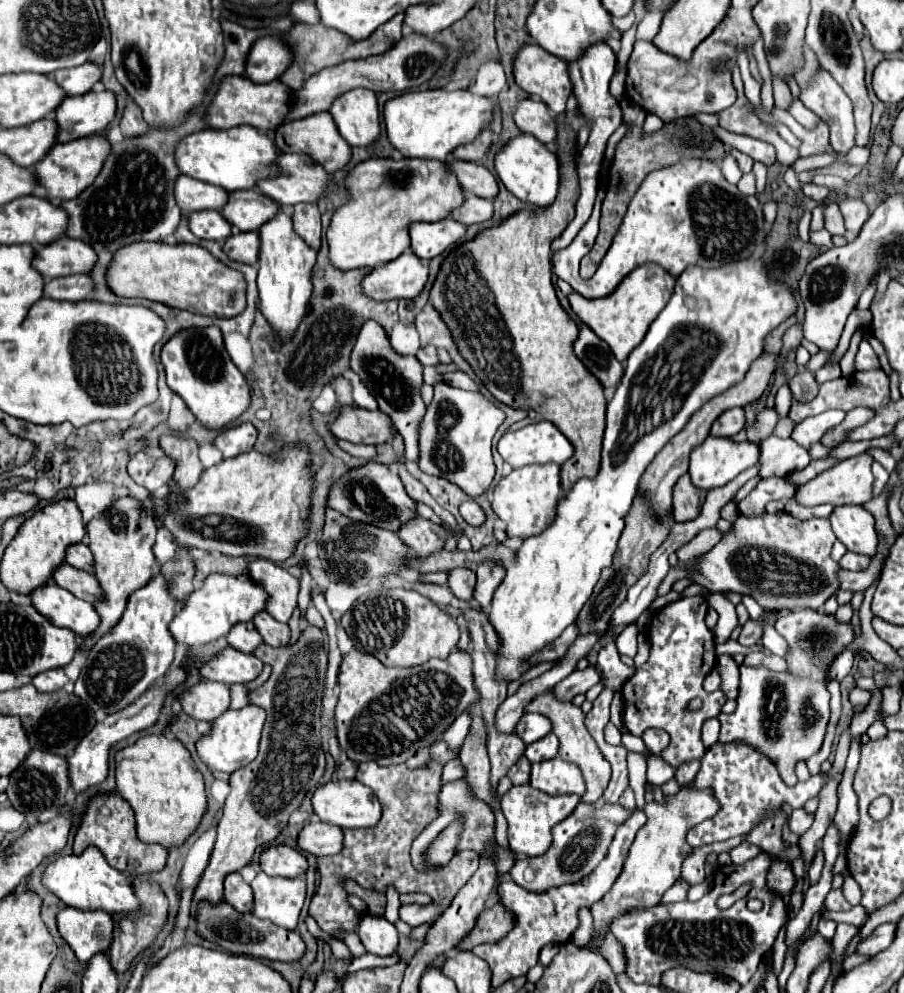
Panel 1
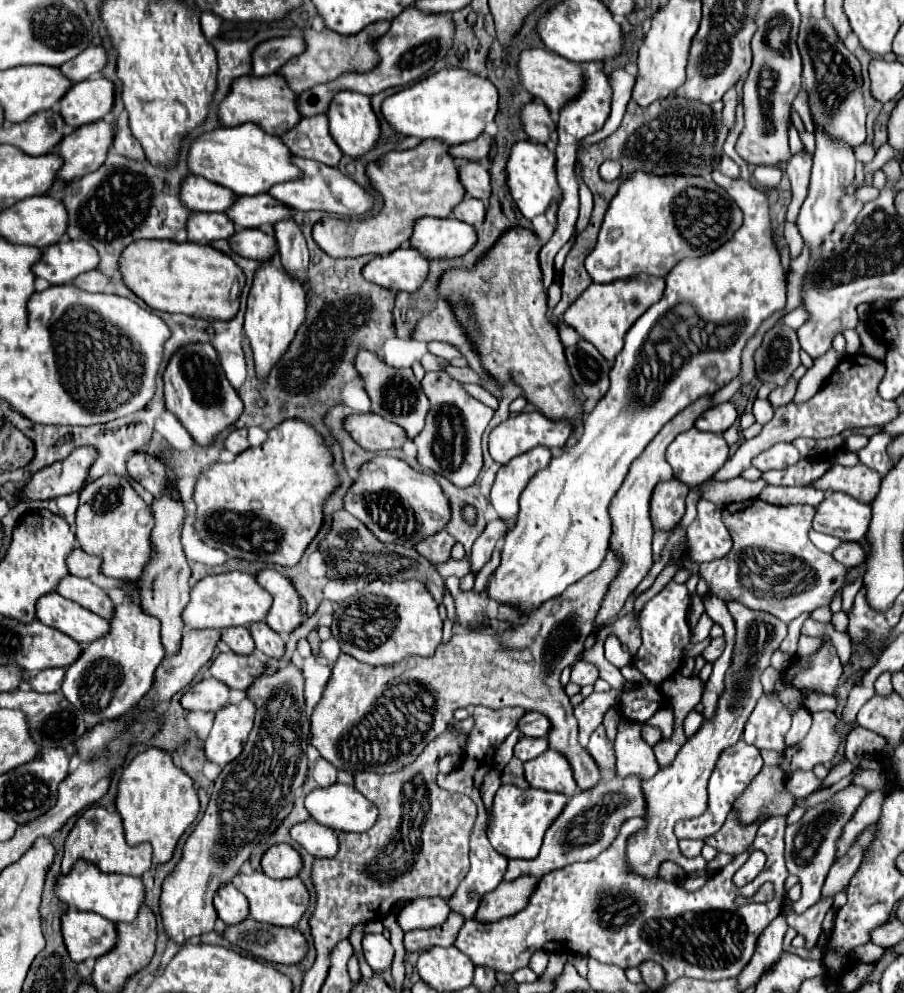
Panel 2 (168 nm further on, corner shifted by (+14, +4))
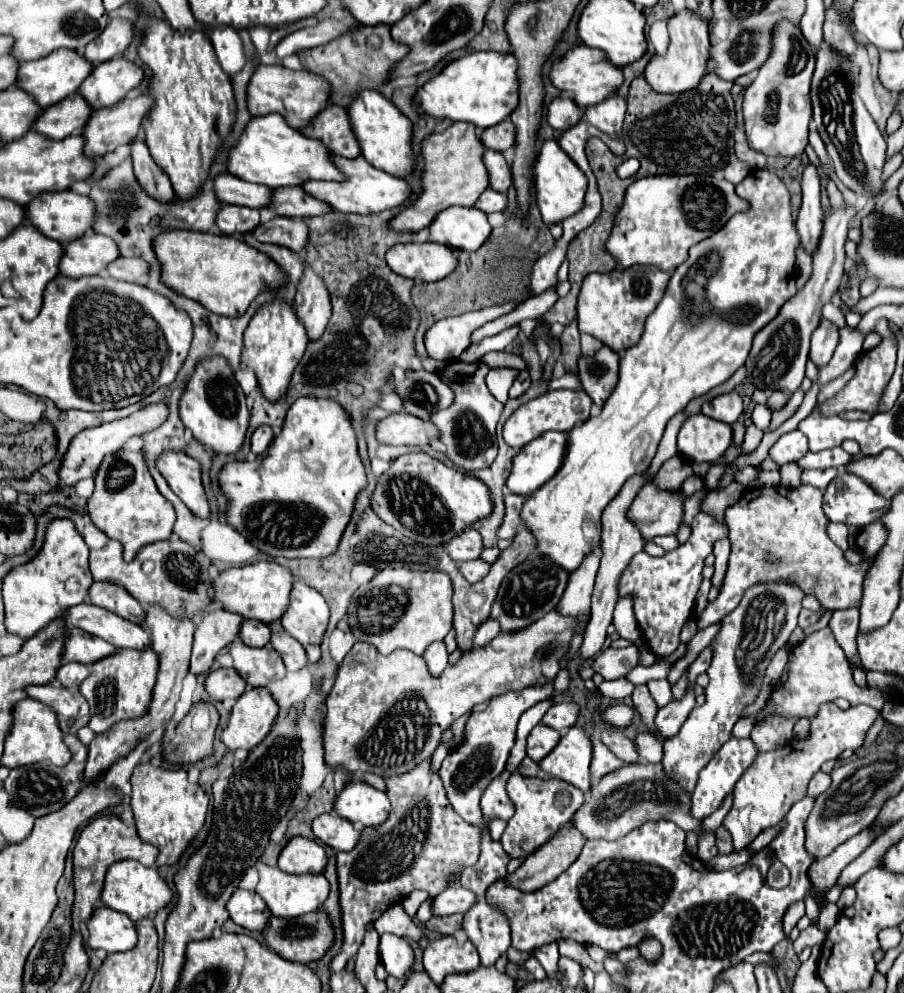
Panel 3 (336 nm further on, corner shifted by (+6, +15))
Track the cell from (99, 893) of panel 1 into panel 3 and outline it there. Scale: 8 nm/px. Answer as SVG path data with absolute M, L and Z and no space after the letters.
M124 860L110 866L106 874L106 882L104 882L104 892L102 892L104 906L124 912L132 922L138 922L144 918L154 918L170 902L172 902L172 890L154 868L142 866L136 860Z

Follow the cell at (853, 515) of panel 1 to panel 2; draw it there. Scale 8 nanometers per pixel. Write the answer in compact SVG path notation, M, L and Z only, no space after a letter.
M828 493L816 507L814 529L840 541L862 541L870 525L870 505L860 503L844 493Z

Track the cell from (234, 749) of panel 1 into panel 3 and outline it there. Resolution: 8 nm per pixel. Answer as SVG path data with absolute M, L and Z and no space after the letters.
M268 688L246 690L230 712L222 742L230 748L252 750L272 730L278 716L278 704Z

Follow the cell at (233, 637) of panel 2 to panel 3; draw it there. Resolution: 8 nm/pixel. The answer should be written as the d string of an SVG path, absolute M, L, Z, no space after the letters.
M244 620L242 628L240 628L240 638L244 644L252 646L252 648L260 648L266 646L270 642L270 628L266 624L260 624L258 620Z

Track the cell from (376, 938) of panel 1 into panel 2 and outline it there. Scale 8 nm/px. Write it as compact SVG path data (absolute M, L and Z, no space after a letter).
M368 933L368 935L364 935L362 947L364 947L364 957L366 957L368 965L376 973L382 973L384 969L388 969L392 965L394 949L392 949L390 941L382 933Z

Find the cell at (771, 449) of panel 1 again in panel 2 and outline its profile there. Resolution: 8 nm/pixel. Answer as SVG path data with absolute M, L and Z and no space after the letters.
M776 443L776 447L770 447L768 451L762 451L752 459L752 465L760 471L770 469L784 469L794 465L800 459L798 449L792 443Z

